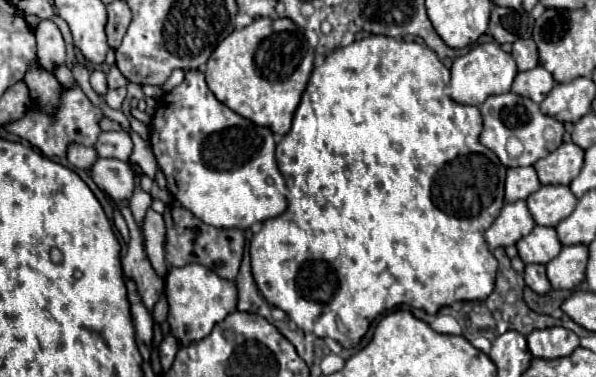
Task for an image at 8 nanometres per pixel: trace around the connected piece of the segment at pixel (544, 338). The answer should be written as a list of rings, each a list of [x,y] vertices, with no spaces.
[[[564,327],[534,329],[526,339],[530,353],[540,359],[568,357],[580,345],[580,339]]]

